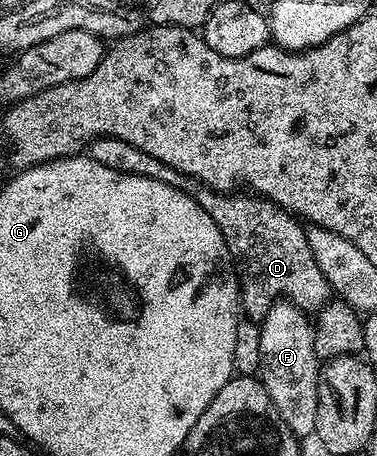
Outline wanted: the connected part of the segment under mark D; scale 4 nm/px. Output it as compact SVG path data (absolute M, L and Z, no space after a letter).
M95 136L89 141L88 155L90 159L100 162L100 166L108 166L108 170L162 180L168 186L188 193L209 214L212 222L220 226L220 234L224 234L226 249L230 251L232 267L238 277L241 311L245 315L247 312L254 322L262 321L279 298L289 300L307 314L324 307L331 299L332 289L328 278L321 273L309 249L307 229L286 209L270 203L265 196L216 192L207 184L199 184L191 176L180 174L180 170L164 166L160 158L144 154L144 150L132 146L132 142L124 142L124 138Z

